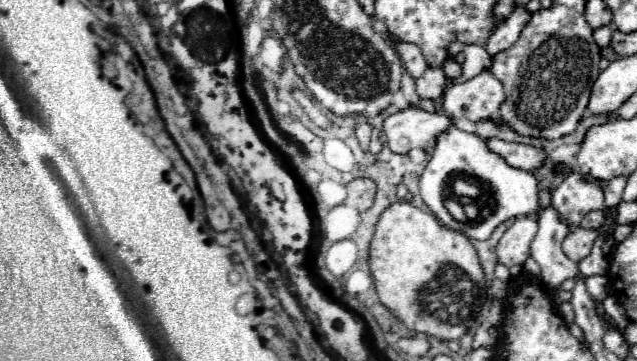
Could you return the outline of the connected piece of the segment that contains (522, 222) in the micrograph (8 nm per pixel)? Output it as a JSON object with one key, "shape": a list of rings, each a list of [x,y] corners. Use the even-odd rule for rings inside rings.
{"shape":[[[523,216],[517,218],[513,226],[507,228],[507,232],[501,236],[497,244],[497,258],[507,268],[521,266],[529,258],[529,244],[533,242],[537,234],[537,220]]]}

